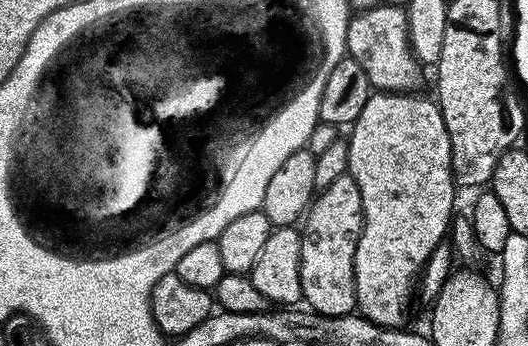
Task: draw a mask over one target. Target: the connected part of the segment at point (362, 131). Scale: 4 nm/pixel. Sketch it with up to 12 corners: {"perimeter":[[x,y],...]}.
{"perimeter":[[416,92],[348,130],[360,316],[400,329],[454,220],[451,139]]}

